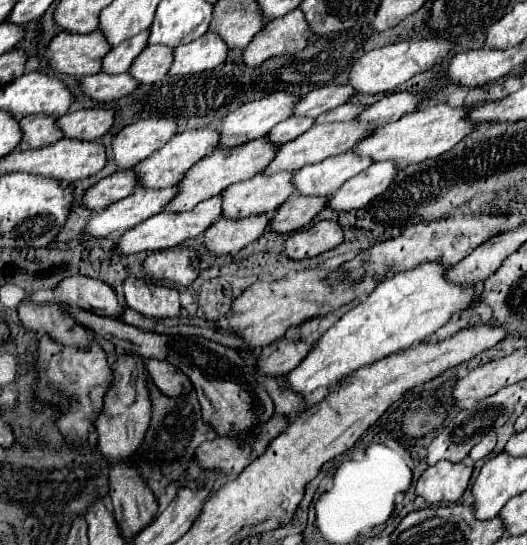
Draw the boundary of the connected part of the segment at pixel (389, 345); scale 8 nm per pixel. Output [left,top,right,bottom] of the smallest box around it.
[285,262,475,396]

